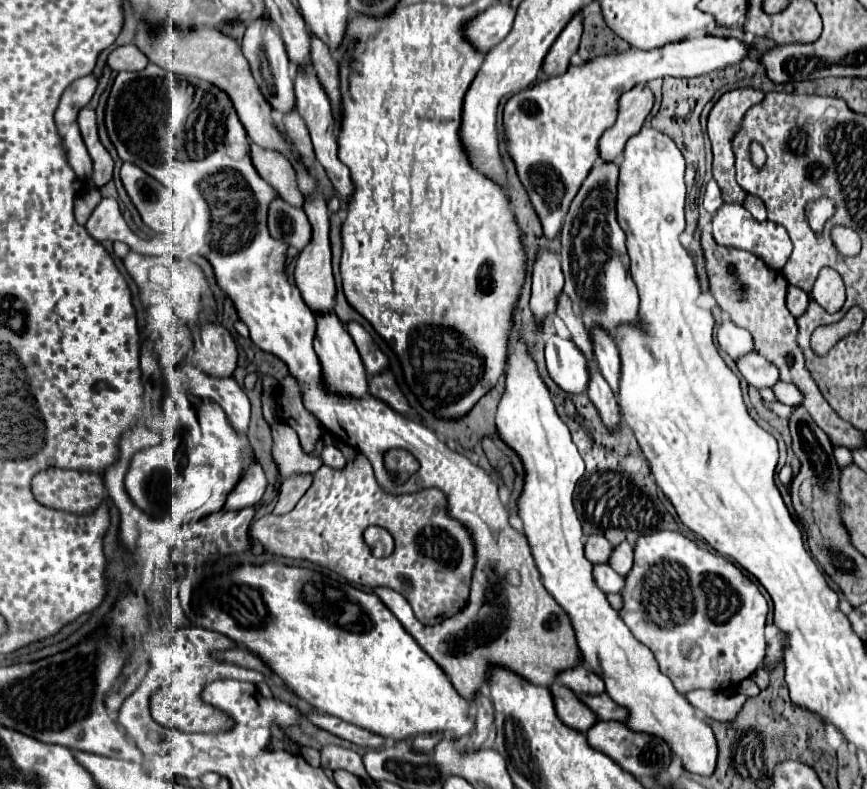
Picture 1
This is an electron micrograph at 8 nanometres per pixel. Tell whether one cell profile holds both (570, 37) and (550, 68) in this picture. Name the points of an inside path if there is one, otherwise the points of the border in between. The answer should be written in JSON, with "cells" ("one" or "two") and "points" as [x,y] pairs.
{"cells":"one","points":[[557,52]]}

